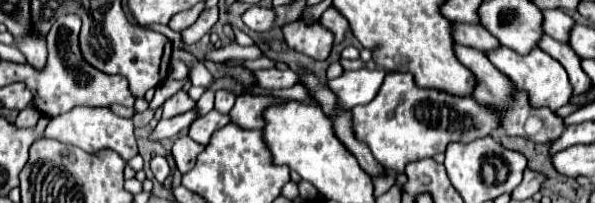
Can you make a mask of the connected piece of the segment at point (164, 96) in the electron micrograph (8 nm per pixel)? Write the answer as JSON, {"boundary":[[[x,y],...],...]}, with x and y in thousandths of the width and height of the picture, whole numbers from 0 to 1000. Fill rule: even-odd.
{"boundary":[[[318,369],[308,394],[291,394],[286,384],[277,389],[261,433],[261,463],[250,507],[250,532],[262,542],[271,527],[281,488],[306,438],[311,409],[318,394]]]}

